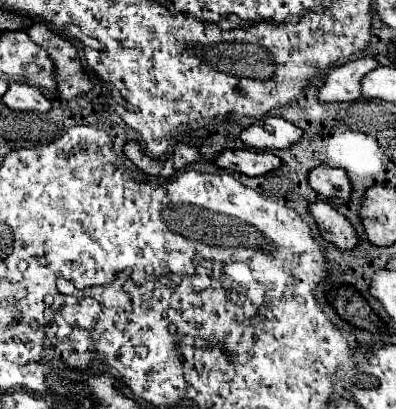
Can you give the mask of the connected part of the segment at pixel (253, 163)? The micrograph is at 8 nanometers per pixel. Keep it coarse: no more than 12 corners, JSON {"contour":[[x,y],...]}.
{"contour":[[227,149],[217,167],[259,177],[283,163],[269,151]]}

